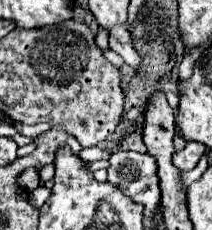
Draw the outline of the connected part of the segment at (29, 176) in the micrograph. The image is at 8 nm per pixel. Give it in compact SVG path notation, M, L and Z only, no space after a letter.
M27 168L19 174L19 186L25 188L27 192L33 192L39 184L41 184L41 180L39 180L39 172L35 168Z

